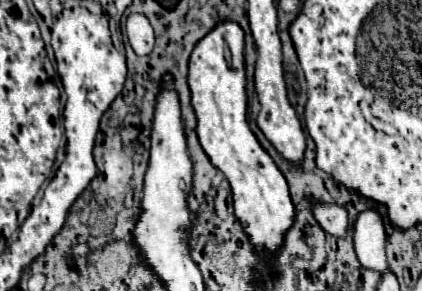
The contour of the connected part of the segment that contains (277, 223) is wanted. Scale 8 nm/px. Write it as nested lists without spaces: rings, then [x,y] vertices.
[[[224,22],[218,24],[212,32],[208,32],[194,48],[190,56],[190,78],[188,86],[192,92],[192,106],[198,118],[198,138],[200,144],[210,158],[210,162],[228,178],[232,186],[232,198],[234,198],[234,214],[244,226],[244,232],[254,246],[256,254],[270,260],[280,252],[280,244],[284,242],[284,236],[288,228],[294,224],[294,204],[290,200],[288,184],[274,160],[268,156],[268,152],[260,146],[256,136],[252,134],[248,122],[246,122],[246,76],[244,76],[244,32],[236,22]]]

